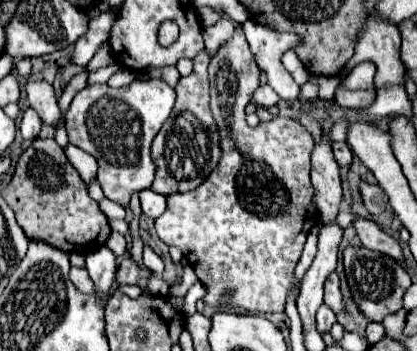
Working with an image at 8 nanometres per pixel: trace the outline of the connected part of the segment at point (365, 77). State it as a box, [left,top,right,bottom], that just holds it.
[343,61,375,89]

